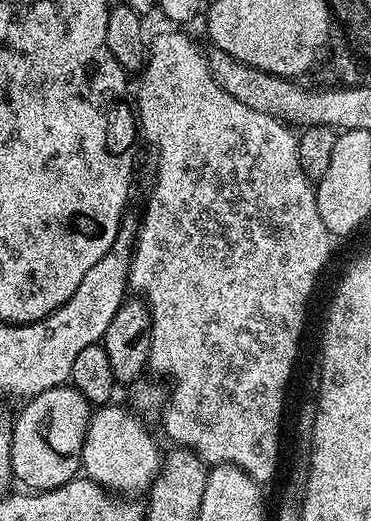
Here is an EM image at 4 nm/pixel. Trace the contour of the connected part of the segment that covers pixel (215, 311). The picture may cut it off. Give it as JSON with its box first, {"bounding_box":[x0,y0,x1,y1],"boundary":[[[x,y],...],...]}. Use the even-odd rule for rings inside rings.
{"bounding_box":[127,34,333,484],"boundary":[[[159,34],[149,42],[146,69],[138,75],[139,91],[134,91],[137,107],[137,126],[141,138],[151,142],[155,149],[155,179],[147,194],[147,207],[143,222],[137,226],[135,253],[131,255],[131,271],[127,277],[130,289],[138,292],[147,303],[151,314],[151,347],[148,367],[161,377],[171,377],[171,394],[166,395],[162,407],[163,430],[175,441],[176,447],[191,450],[211,466],[236,466],[253,481],[266,484],[279,466],[279,425],[283,422],[283,393],[299,354],[299,337],[303,334],[303,321],[307,318],[307,301],[315,290],[315,281],[323,265],[331,258],[333,235],[325,228],[321,212],[317,212],[317,196],[313,180],[301,168],[299,140],[296,131],[286,122],[271,115],[247,108],[240,100],[225,92],[210,75],[204,47],[199,47],[187,34]]]}

